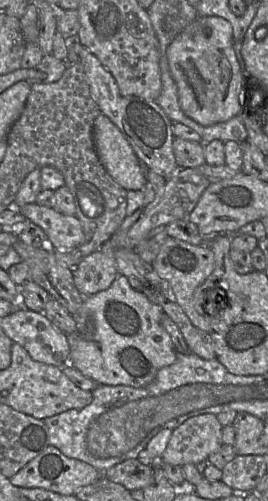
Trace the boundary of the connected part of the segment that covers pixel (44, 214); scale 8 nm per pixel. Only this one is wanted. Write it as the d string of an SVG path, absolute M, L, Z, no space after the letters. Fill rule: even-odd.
M34 203L17 207L24 217L38 225L46 234L51 250L70 251L84 241L84 232L80 220L75 215L65 215L54 207Z

